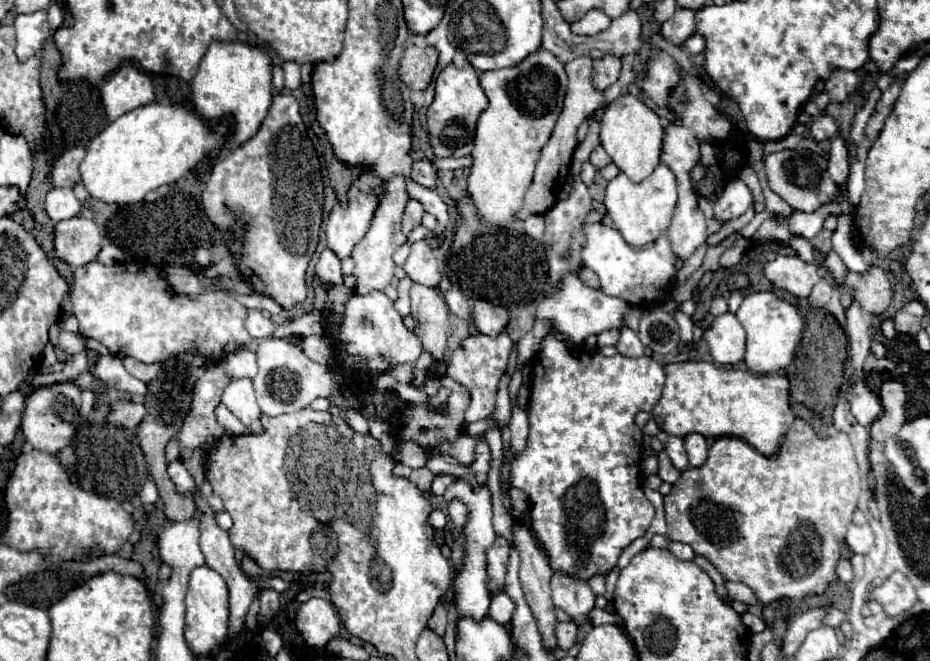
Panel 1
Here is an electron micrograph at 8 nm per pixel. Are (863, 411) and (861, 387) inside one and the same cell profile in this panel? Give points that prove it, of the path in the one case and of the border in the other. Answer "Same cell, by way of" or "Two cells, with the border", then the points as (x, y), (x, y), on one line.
Same cell, by way of (864, 399)

